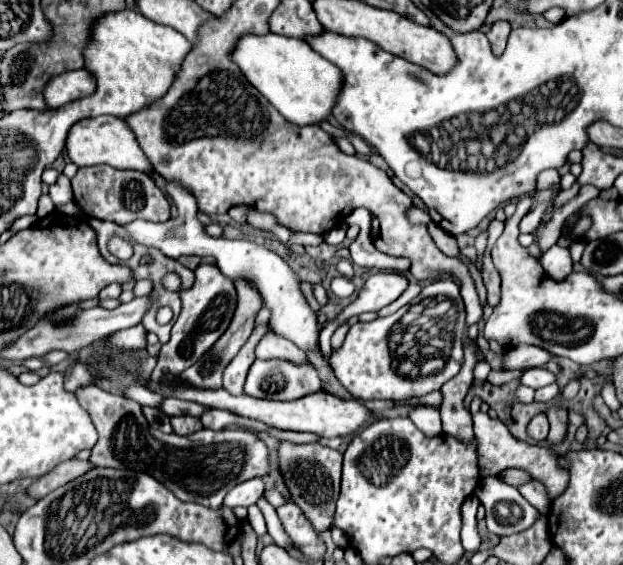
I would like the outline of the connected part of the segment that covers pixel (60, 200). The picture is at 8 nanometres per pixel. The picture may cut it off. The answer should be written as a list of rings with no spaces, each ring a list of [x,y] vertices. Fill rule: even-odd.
[[[63,173],[59,175],[59,179],[49,187],[49,197],[53,199],[53,203],[57,207],[73,201],[73,189],[71,189],[71,179],[65,177]]]

